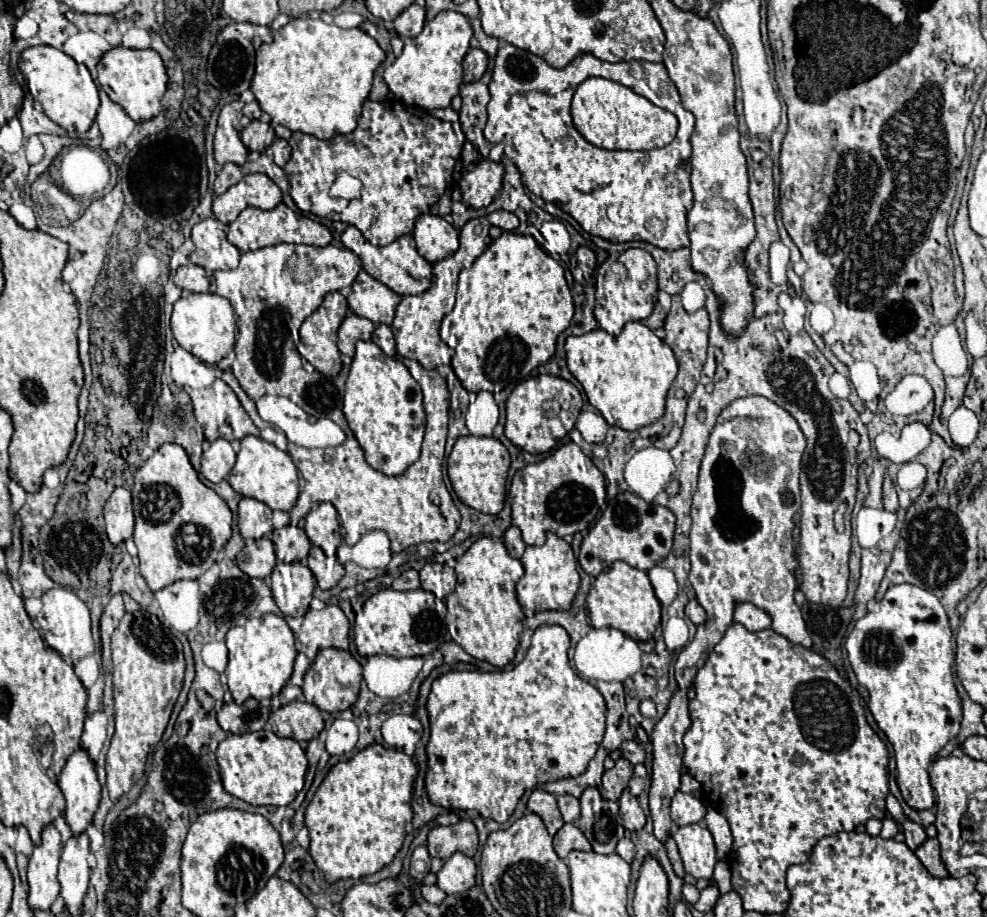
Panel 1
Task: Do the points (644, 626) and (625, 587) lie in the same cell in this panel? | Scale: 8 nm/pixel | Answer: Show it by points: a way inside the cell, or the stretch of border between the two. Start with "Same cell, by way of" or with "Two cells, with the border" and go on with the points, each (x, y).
Same cell, by way of (630, 611)

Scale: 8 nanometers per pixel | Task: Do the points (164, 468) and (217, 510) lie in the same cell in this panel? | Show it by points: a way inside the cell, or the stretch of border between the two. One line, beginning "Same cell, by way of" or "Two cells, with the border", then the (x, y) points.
Same cell, by way of (194, 490)

